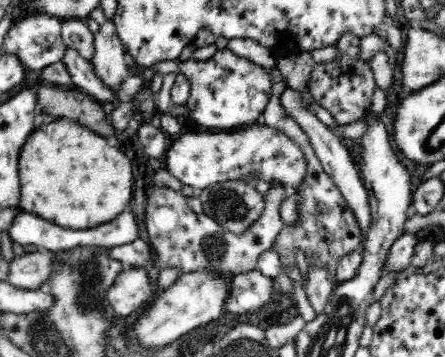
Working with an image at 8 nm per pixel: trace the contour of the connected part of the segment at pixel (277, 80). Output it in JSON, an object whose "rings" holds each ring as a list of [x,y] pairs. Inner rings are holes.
{"rings":[[[278,62],[270,69],[272,83],[272,92],[270,101],[265,107],[265,113],[263,115],[264,125],[271,127],[275,131],[283,133],[288,139],[293,140],[303,156],[305,156],[305,162],[307,162],[307,169],[305,169],[305,177],[300,185],[296,188],[295,194],[299,196],[299,203],[295,207],[298,219],[295,222],[284,225],[283,229],[277,234],[275,244],[272,249],[279,254],[279,260],[281,260],[281,273],[271,279],[273,284],[273,293],[279,293],[285,295],[290,299],[295,300],[294,295],[294,281],[290,277],[290,271],[297,268],[295,257],[297,257],[297,251],[303,251],[305,258],[309,263],[309,269],[316,268],[317,266],[323,266],[327,270],[327,276],[331,278],[333,284],[338,285],[340,282],[336,278],[336,267],[339,260],[345,255],[350,254],[353,251],[359,250],[361,244],[361,234],[359,234],[359,226],[357,226],[357,220],[351,212],[351,208],[347,206],[345,199],[339,192],[339,189],[335,186],[335,182],[327,175],[327,172],[323,170],[323,166],[319,161],[319,158],[314,152],[313,146],[309,140],[309,136],[305,134],[305,131],[293,120],[281,101],[281,95],[288,89],[287,81],[281,70],[279,70]]]}

